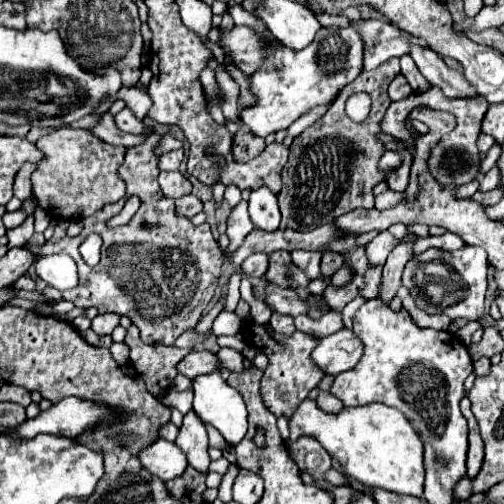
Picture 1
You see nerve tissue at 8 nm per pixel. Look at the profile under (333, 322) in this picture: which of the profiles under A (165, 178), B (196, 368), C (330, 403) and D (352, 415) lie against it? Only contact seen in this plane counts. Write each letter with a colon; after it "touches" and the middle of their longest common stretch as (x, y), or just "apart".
A: apart
B: apart
C: apart
D: apart

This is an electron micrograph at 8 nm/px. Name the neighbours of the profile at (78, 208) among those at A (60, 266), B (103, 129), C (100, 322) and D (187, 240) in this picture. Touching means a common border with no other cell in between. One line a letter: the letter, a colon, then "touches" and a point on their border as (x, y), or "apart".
A: apart
B: touches (106, 141)
C: apart
D: touches (121, 198)

